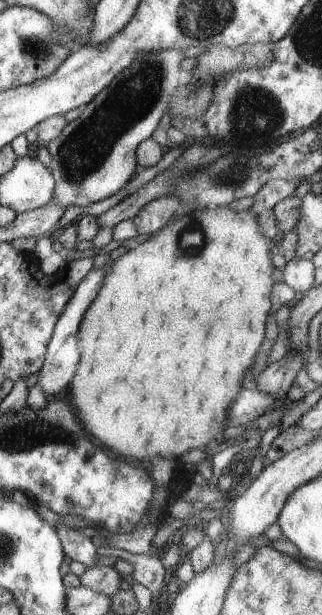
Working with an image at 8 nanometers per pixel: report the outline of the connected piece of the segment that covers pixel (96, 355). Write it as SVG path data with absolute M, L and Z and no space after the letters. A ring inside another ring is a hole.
M227 206L206 207L195 210L167 224L162 230L153 234L148 240L129 250L115 261L111 271L105 278L101 291L95 301L88 307L80 325L79 341L81 359L76 374L70 383L71 405L86 430L99 443L107 445L113 453L119 453L121 459L150 466L157 458L175 458L193 451L205 449L222 441L223 433L230 423L230 409L238 395L244 390L247 382L247 371L253 365L255 353L265 341L267 317L271 313L271 289L273 289L273 257L271 257L271 239L262 234L258 217L251 210L239 213L231 211Z

